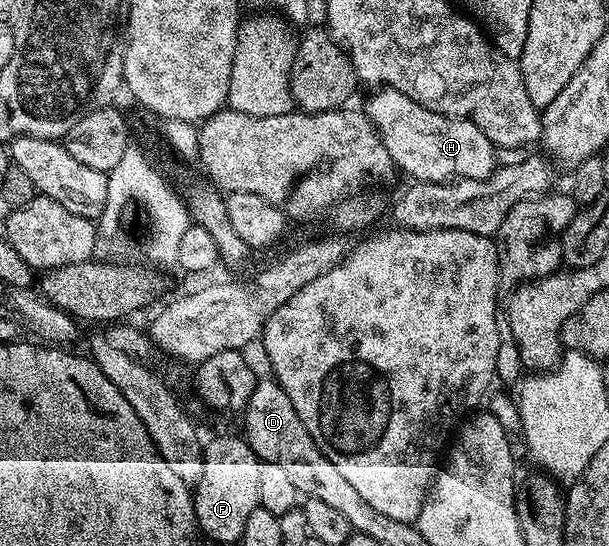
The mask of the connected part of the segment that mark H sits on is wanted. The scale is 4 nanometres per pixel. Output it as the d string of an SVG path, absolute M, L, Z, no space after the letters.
M379 88L364 105L364 110L384 141L395 168L419 183L445 183L455 179L486 179L494 170L494 142L472 121L449 119L420 105L399 90Z

